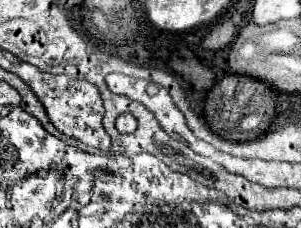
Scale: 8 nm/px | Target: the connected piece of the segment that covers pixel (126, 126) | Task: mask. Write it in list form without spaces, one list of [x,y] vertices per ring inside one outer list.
[[[122,114],[122,116],[118,116],[118,120],[116,120],[116,128],[118,128],[120,134],[130,134],[130,132],[134,132],[134,130],[138,128],[138,124],[136,124],[134,116]]]

